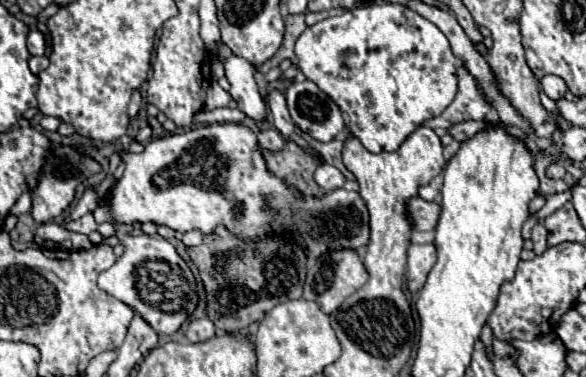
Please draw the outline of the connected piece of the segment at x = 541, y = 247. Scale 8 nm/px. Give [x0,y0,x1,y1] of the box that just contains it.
[532,222,548,254]

